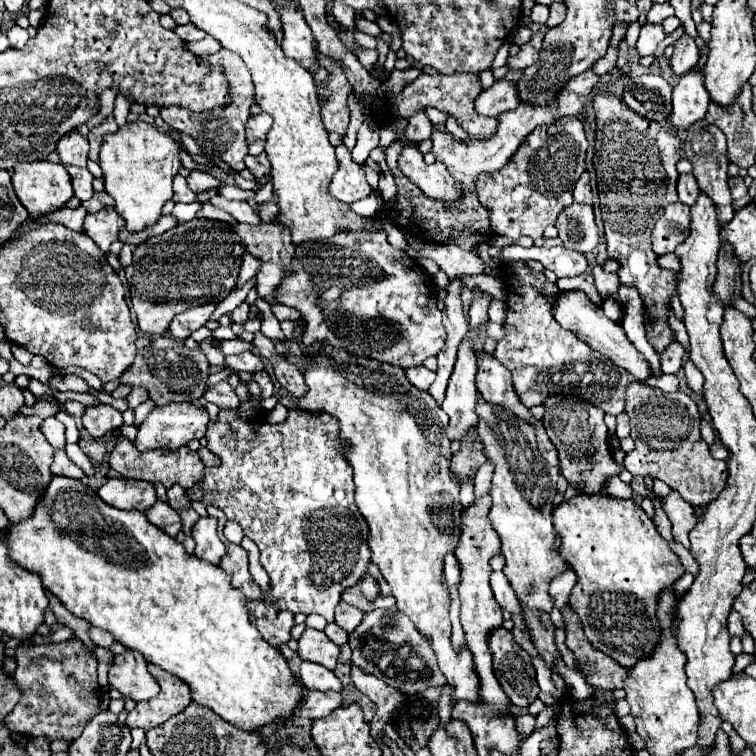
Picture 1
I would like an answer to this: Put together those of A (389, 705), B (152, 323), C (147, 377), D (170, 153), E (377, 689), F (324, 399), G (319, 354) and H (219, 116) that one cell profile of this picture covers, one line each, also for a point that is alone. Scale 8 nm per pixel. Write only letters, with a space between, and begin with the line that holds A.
A E
B
C
D
F G
H

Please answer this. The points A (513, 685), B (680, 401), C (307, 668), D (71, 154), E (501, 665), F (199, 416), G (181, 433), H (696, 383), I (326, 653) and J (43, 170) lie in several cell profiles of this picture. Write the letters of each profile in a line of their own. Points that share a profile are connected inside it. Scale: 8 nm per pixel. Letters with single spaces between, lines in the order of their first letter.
A E
B
C
D
F G
H
I
J

